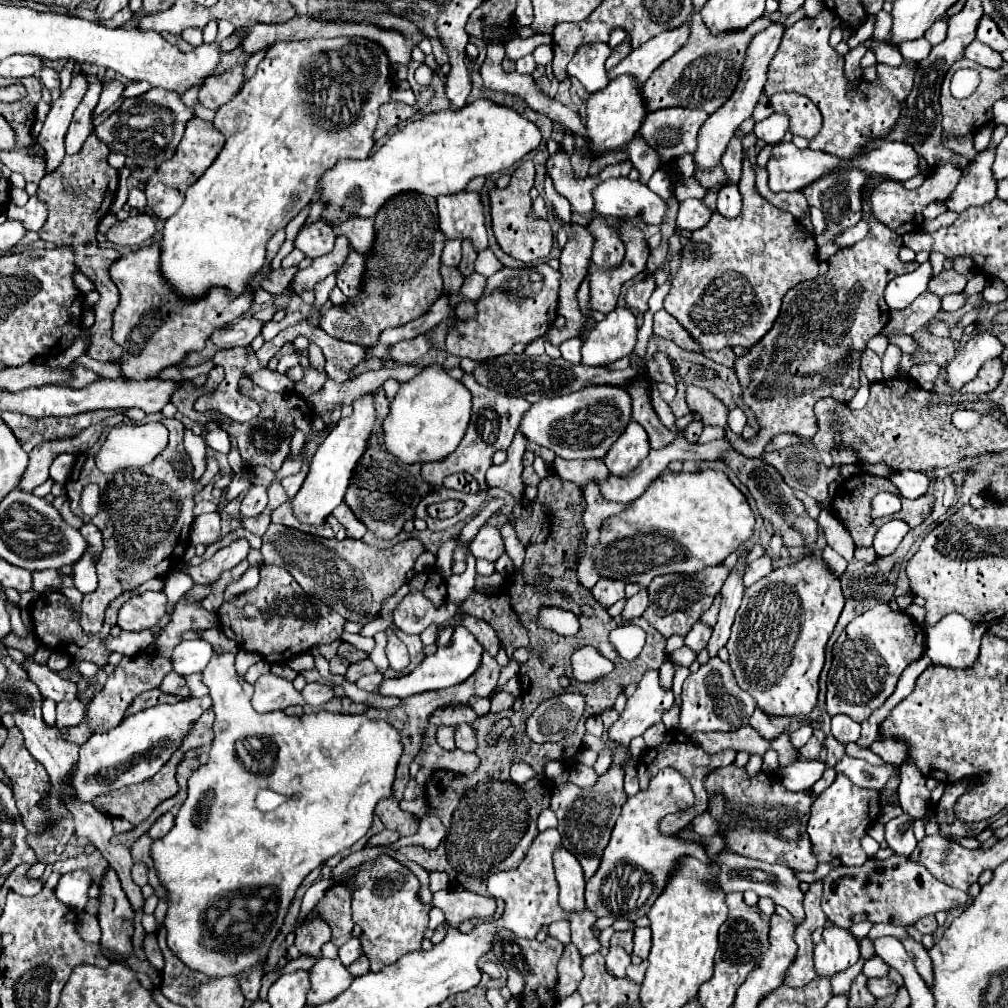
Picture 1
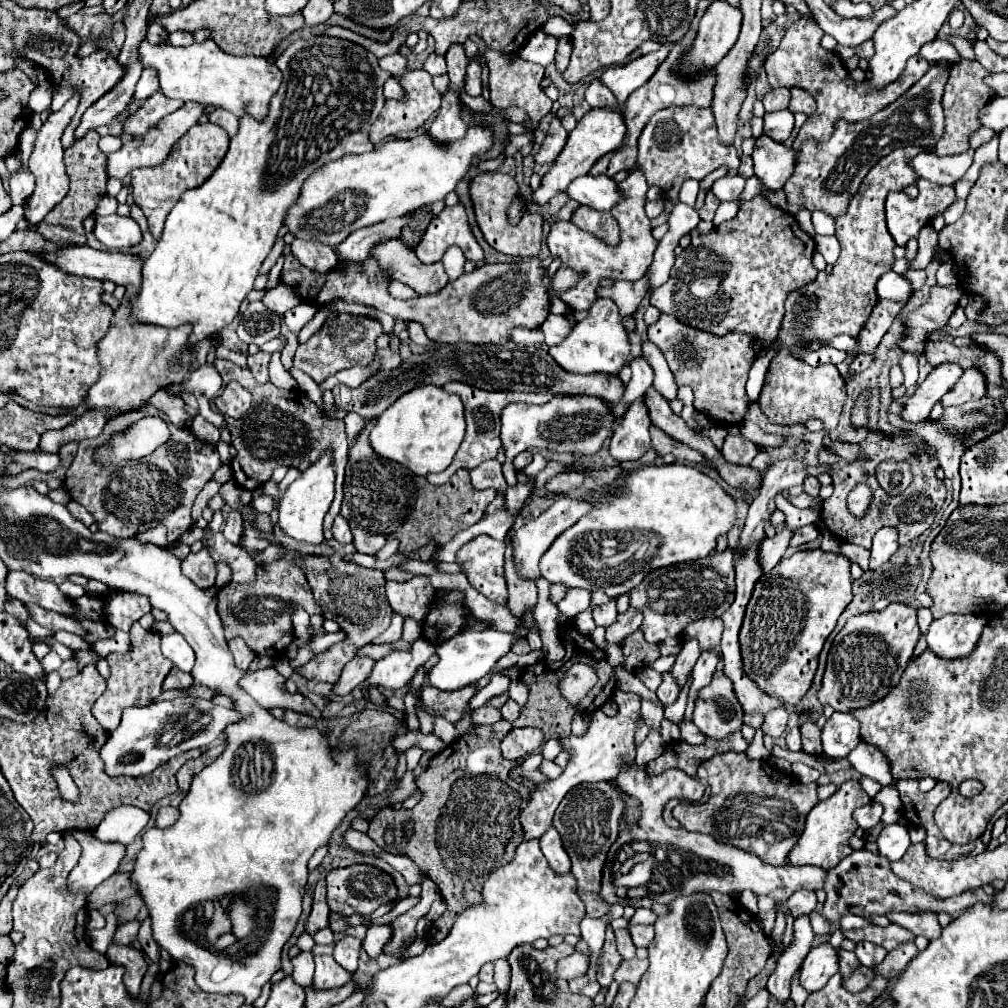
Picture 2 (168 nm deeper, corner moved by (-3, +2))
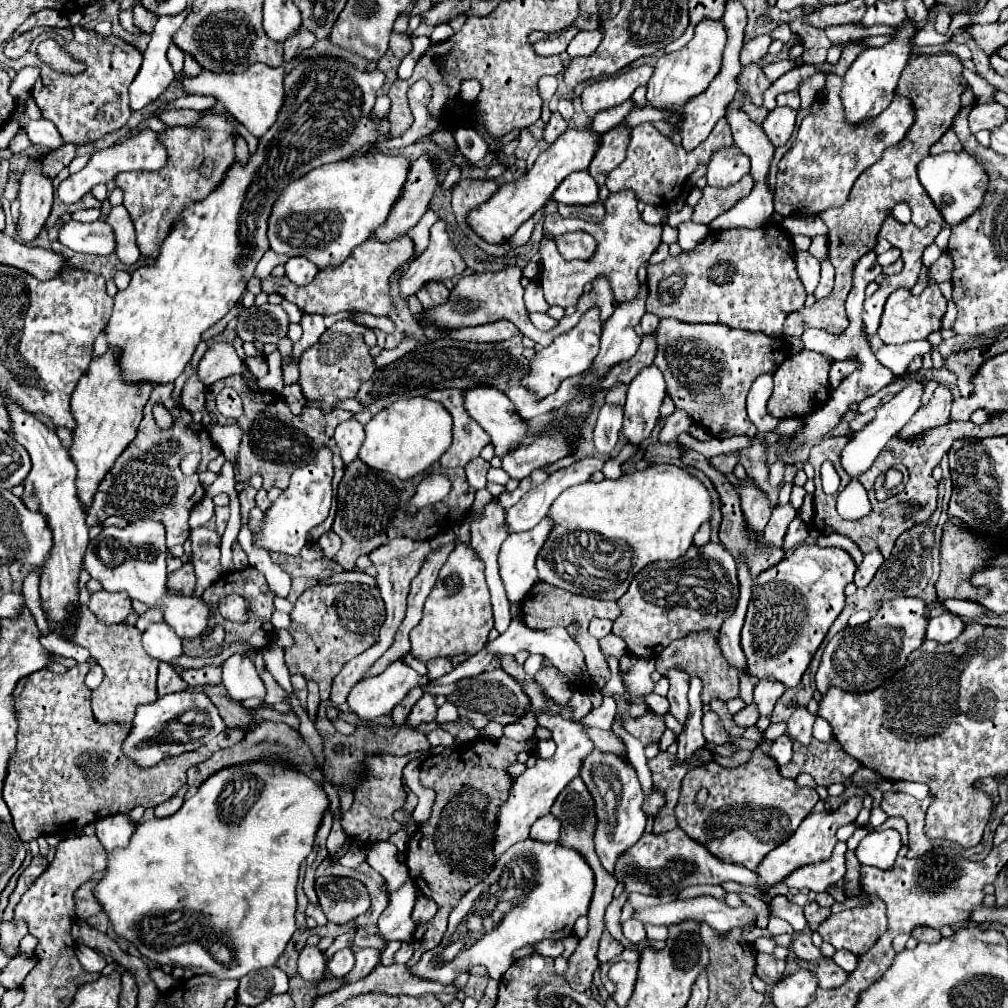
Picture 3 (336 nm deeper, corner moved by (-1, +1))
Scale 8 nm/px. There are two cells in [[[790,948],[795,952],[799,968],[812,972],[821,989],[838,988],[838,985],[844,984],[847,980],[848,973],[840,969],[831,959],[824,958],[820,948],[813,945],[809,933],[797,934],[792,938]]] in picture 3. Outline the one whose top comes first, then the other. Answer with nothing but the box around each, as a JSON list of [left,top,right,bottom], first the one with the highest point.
[[790,933,824,959],[796,959,848,989]]

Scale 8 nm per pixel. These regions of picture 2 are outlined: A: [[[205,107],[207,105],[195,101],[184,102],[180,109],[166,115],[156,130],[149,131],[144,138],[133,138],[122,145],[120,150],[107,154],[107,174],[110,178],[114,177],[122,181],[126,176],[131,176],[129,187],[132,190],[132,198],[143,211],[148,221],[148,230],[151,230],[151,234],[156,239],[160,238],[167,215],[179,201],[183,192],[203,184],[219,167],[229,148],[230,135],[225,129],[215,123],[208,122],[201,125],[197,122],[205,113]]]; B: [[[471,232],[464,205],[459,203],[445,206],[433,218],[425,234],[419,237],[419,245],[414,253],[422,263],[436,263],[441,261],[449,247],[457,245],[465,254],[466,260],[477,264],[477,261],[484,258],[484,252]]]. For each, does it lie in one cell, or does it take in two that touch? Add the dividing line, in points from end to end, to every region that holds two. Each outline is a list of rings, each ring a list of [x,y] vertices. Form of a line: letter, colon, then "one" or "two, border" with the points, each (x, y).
A: two, border (196, 121), (172, 145), (163, 161), (157, 165), (136, 168), (130, 174)
B: one

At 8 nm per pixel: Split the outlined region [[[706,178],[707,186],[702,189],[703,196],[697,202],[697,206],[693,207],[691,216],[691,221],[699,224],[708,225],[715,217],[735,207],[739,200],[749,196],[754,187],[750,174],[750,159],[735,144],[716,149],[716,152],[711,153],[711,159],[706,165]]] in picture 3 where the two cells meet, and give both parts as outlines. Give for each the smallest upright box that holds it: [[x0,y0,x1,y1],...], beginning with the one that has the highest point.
[[706,144,750,188],[691,173,754,225]]

